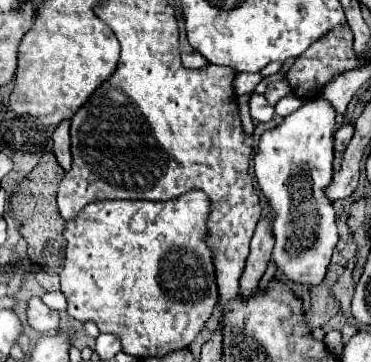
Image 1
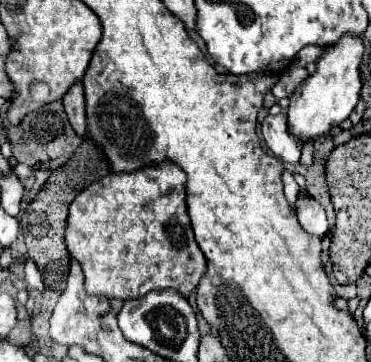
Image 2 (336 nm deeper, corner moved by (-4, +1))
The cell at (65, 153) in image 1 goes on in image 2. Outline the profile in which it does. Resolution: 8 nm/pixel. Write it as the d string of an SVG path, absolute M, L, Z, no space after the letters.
M77 83L75 87L71 87L71 91L65 93L63 105L65 105L65 113L67 113L69 123L75 129L75 133L85 137L87 123L85 123L85 97L83 97L83 85L81 83Z

